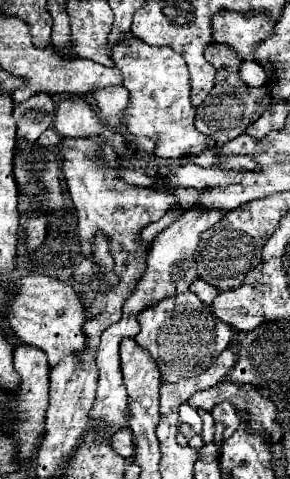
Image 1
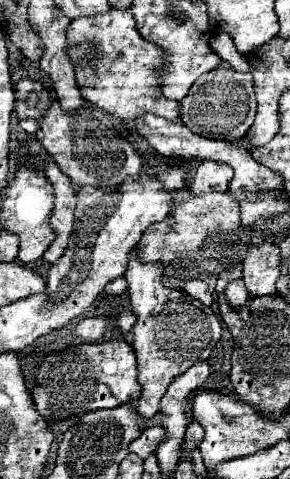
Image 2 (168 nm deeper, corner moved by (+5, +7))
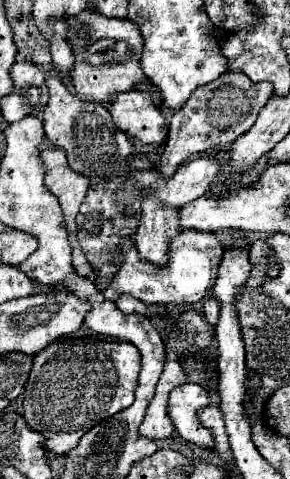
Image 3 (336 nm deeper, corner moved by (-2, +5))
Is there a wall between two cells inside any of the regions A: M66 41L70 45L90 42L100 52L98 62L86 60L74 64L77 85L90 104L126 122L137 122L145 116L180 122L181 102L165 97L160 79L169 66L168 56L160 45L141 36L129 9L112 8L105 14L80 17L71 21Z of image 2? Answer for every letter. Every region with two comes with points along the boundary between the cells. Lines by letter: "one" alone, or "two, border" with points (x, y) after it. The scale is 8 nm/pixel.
A: one

